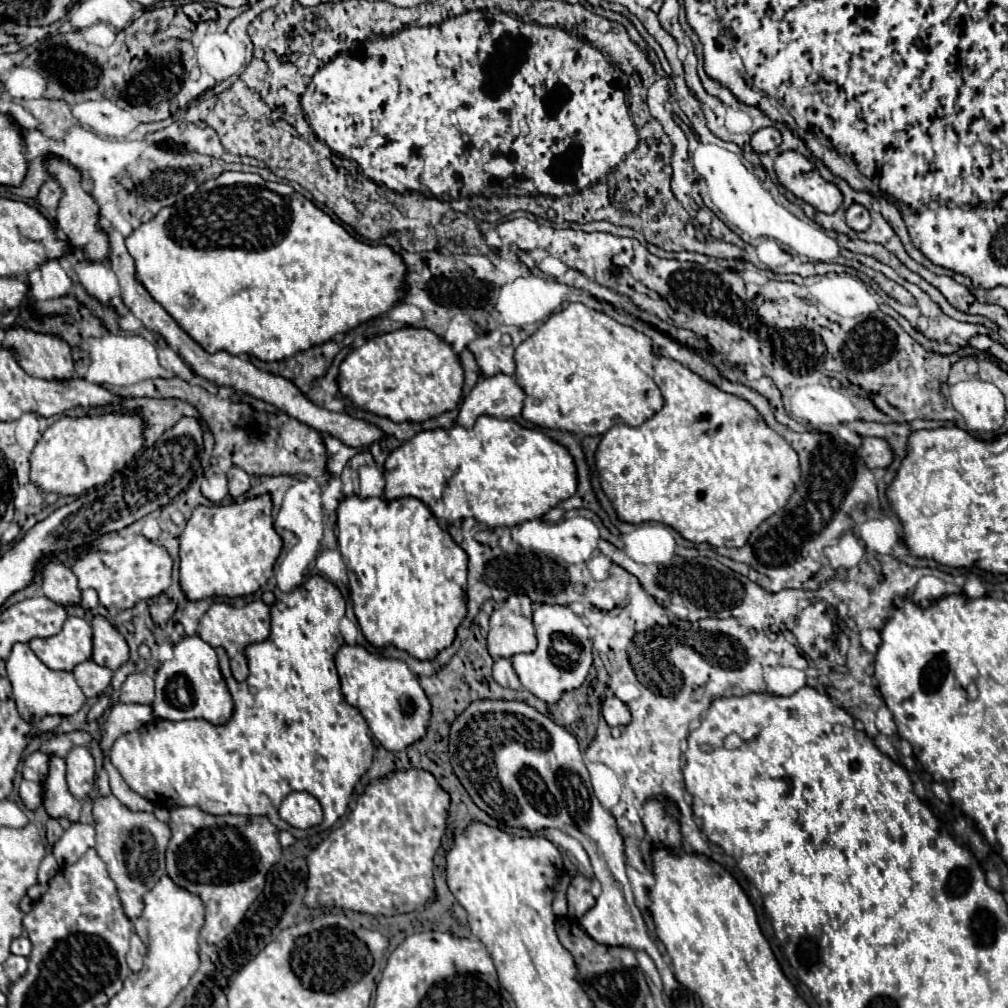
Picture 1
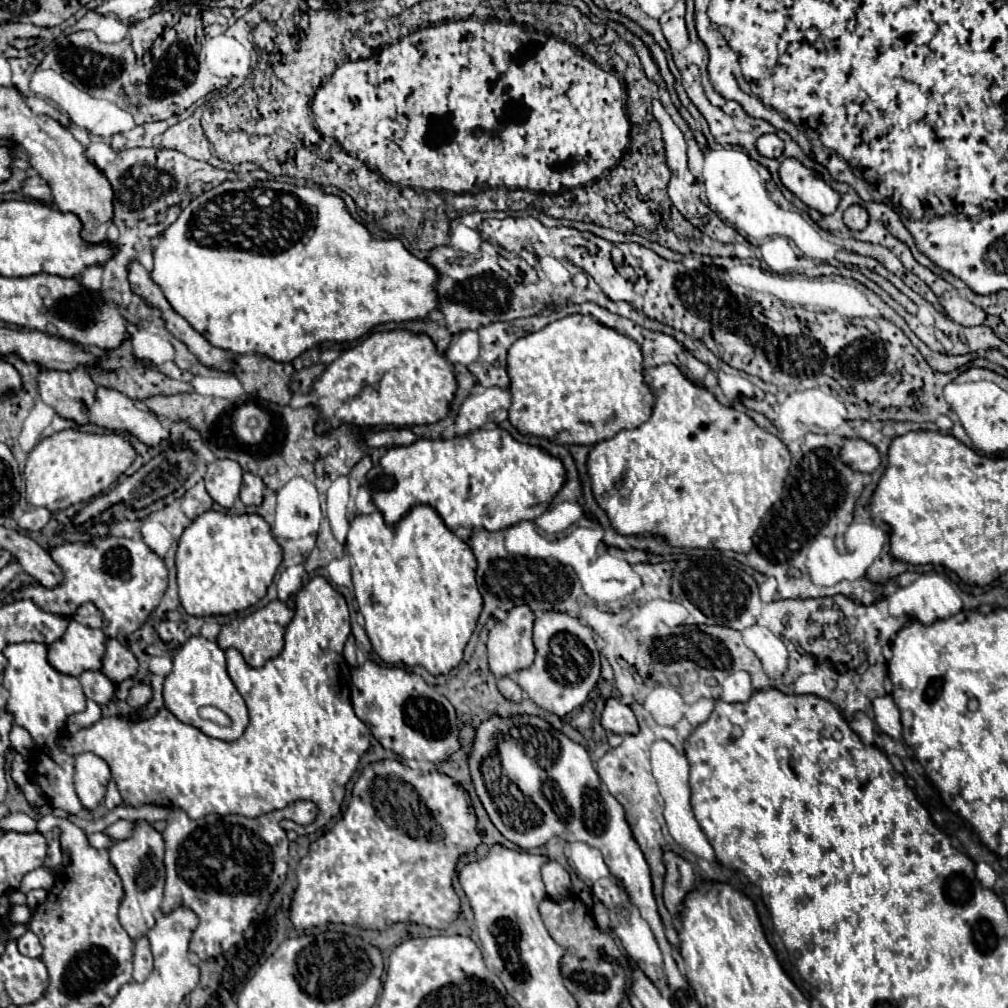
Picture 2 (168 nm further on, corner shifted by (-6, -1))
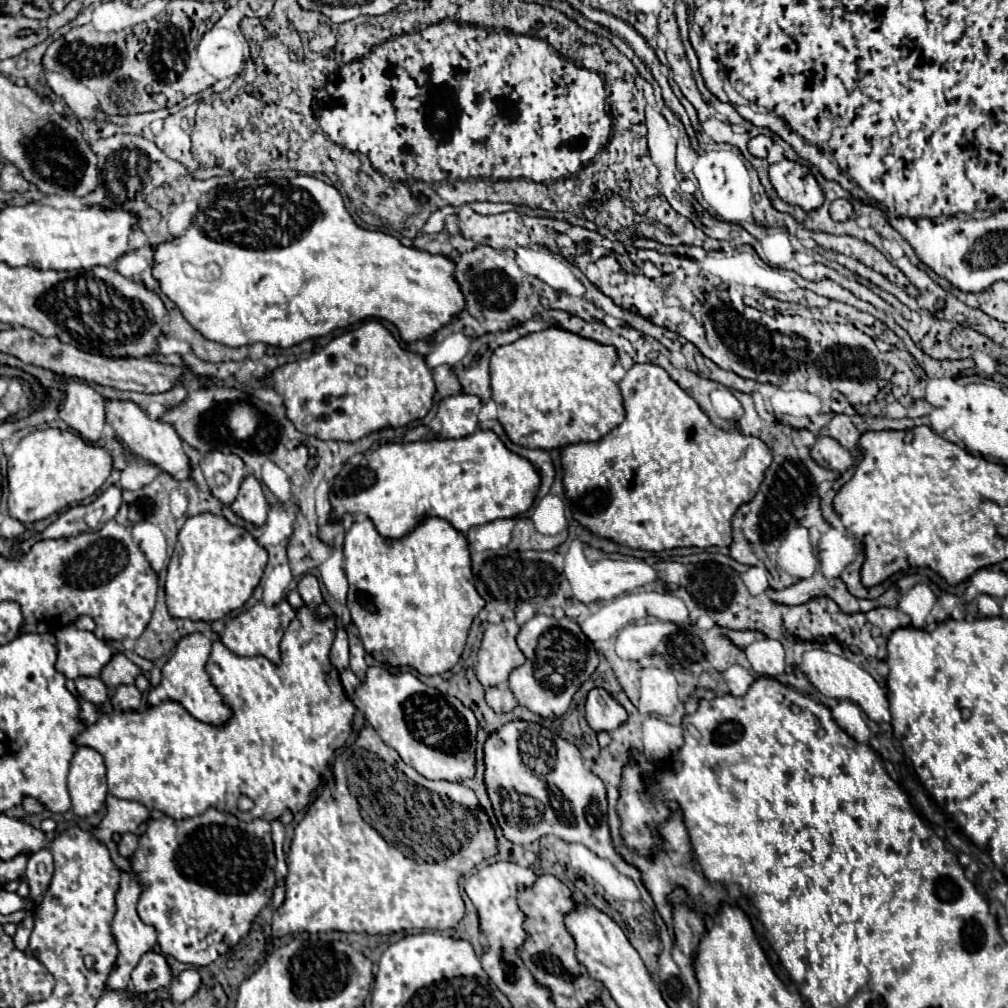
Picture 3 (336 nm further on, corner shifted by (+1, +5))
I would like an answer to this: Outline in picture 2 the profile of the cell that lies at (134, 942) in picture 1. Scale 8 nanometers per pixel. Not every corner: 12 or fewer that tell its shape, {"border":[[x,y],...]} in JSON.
{"border":[[148,938],[134,948],[134,980],[144,982],[152,972]]}

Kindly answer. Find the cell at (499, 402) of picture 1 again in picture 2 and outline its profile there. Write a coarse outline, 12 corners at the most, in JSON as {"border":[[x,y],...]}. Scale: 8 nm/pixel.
{"border":[[476,384],[458,410],[458,436],[508,418],[510,392]]}

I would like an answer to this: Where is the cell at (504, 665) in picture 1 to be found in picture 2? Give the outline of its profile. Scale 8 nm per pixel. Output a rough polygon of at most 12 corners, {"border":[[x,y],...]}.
{"border":[[498,678],[498,690],[504,698],[520,702],[522,688],[512,678]]}

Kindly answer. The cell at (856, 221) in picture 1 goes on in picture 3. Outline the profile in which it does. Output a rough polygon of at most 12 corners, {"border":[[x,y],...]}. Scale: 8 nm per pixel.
{"border":[[835,200],[829,212],[833,220],[845,222],[853,216],[849,200]]}

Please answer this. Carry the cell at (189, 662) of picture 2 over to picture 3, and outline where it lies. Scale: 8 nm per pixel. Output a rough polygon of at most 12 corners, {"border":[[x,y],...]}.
{"border":[[211,640],[177,642],[147,702],[179,702],[199,722],[221,726],[233,712],[205,666]]}

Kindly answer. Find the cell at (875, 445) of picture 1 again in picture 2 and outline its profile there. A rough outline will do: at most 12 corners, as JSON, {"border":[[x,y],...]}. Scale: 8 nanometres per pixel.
{"border":[[860,438],[844,442],[840,460],[862,474],[880,466],[878,450]]}

